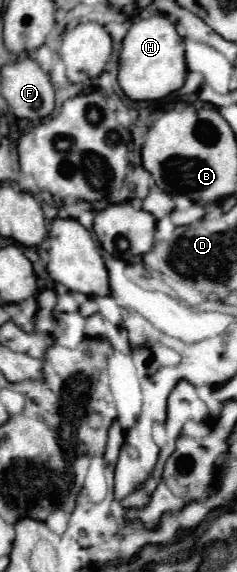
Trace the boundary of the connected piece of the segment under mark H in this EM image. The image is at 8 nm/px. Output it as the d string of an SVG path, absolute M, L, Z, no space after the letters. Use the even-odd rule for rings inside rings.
M150 16L130 26L120 52L118 82L130 100L160 100L182 88L186 78L184 44L166 16Z

